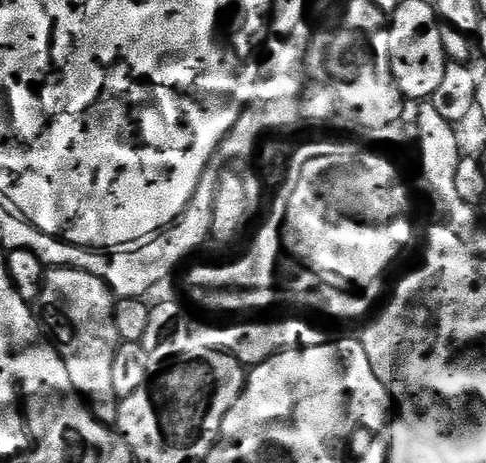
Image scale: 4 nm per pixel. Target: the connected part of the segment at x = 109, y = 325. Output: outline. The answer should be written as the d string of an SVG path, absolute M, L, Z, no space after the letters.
M49 267L46 270L39 300L40 318L61 355L63 365L67 365L74 391L81 396L93 416L106 425L116 424L119 402L112 379L119 342L114 302L113 289L97 275L74 267Z

